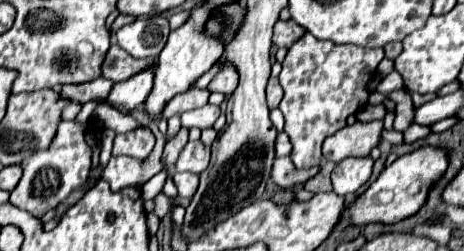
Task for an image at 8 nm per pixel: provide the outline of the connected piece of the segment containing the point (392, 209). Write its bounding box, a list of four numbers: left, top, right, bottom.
[345,147,447,225]

